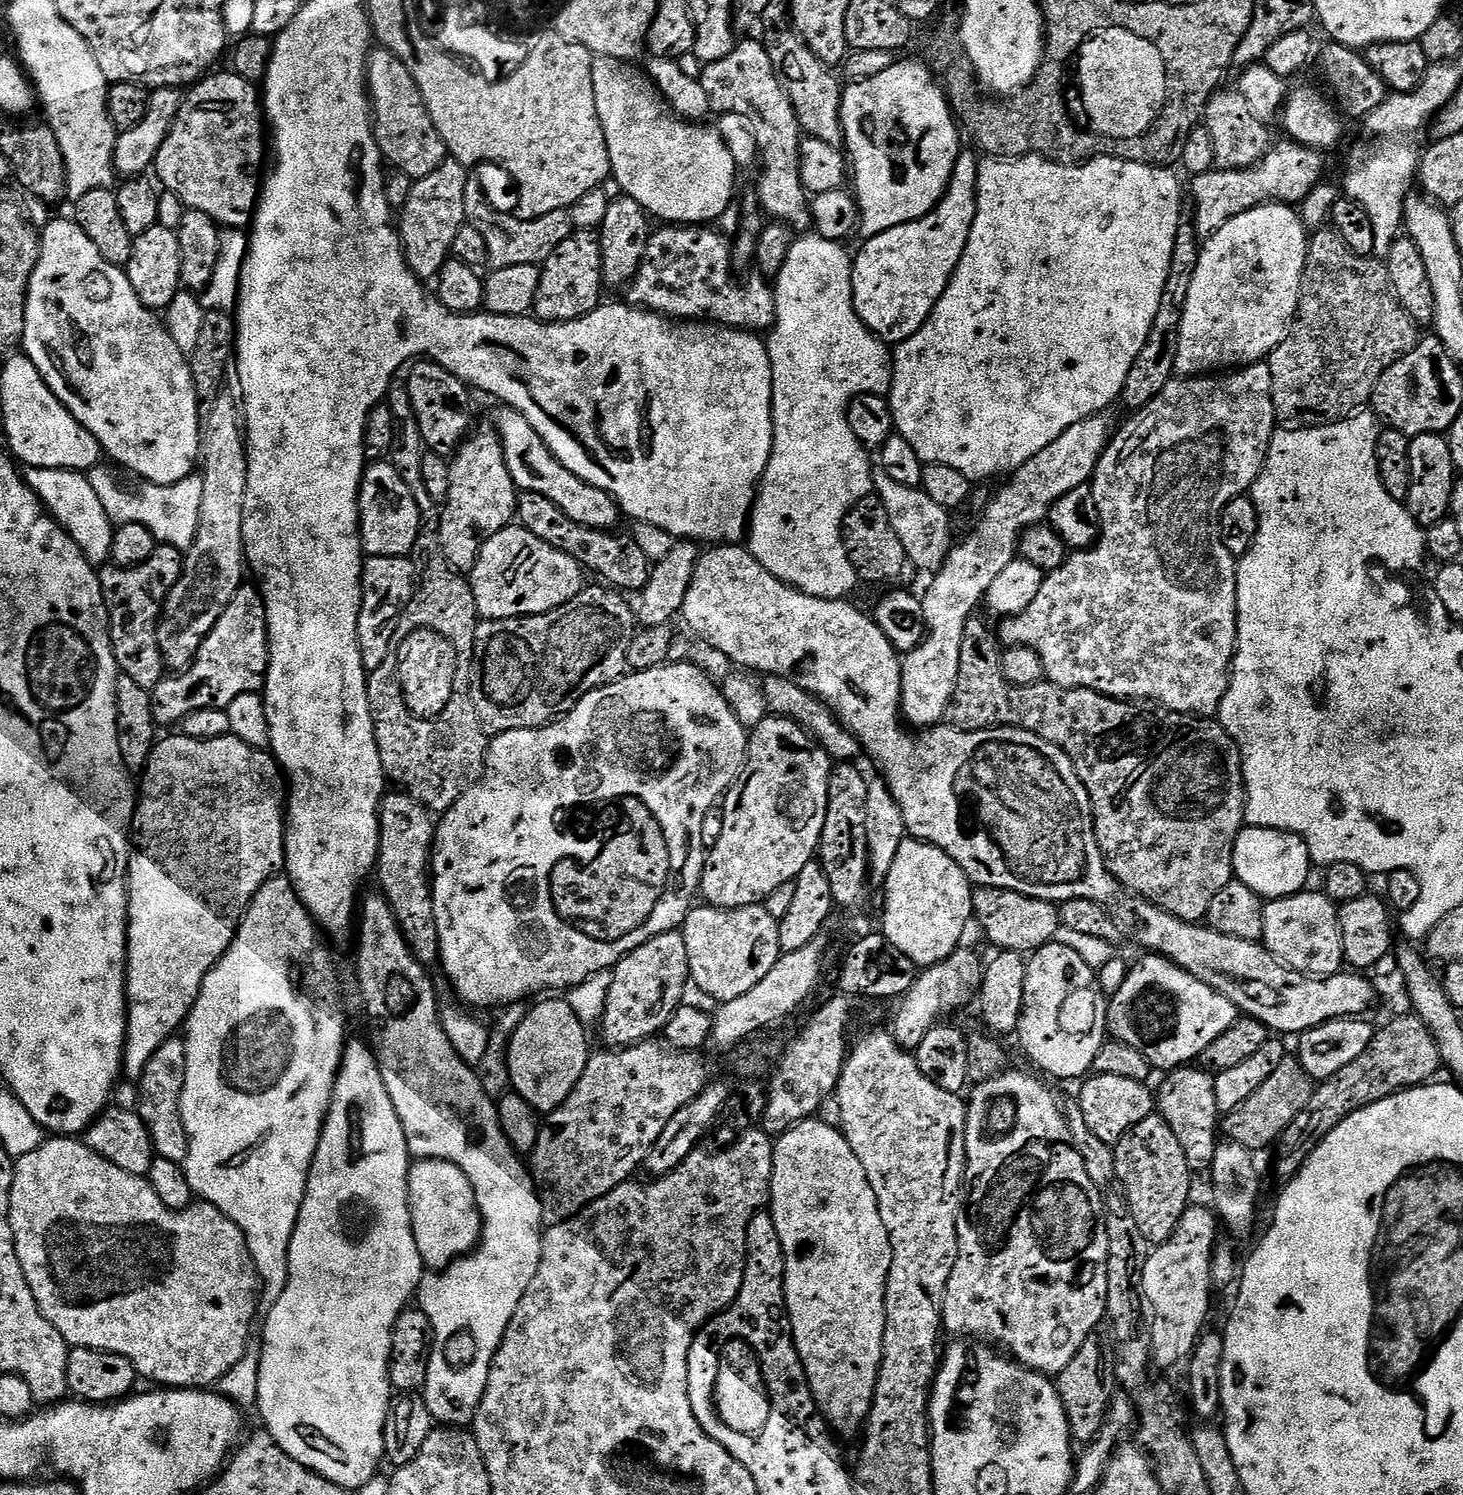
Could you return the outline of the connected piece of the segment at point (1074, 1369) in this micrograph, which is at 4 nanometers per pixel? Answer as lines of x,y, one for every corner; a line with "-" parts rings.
1090,1338
1082,1342
1078,1354
1070,1358
1070,1366
1062,1369
1054,1383
1073,1441
1080,1443
1081,1440
1081,1445
1084,1446
1091,1444
1104,1426
1104,1415
1108,1412
1108,1403
1112,1400
1112,1388
1114,1389
1112,1361
1108,1359
1099,1339

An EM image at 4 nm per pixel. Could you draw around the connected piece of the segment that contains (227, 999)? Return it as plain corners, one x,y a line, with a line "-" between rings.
270,879
254,894
244,912
244,919
236,925
236,937
226,950
224,957
208,971
200,987
198,998
190,1010
188,1019
182,1025
184,1041
184,1085
180,1095
180,1117
188,1135
188,1157
183,1162
184,1176
189,1187
203,1203
213,1204
231,1224
244,1234
248,1253
256,1266
261,1301
265,1305
278,1302
280,1289
288,1281
288,1238
294,1234
300,1207
304,1201
304,1191
308,1181
308,1171
312,1165
312,1155
320,1141
320,1131
324,1128
324,1116
328,1113
328,1103
332,1100
333,1084
340,1069
346,1035
344,1036
344,1008
340,1005
340,988
336,985
336,968
332,956
320,945
316,937
317,929
307,913
297,904
289,892
280,892
275,879

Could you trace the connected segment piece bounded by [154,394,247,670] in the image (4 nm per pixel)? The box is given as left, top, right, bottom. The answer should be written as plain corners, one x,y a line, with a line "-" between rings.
227,394
216,397
209,412
203,413
200,421
200,455
198,457
198,479
200,481
200,509
194,517
196,533
187,545
182,556
180,577
175,586
168,591
160,609
160,619
156,625
155,647
163,667
168,670
183,670
191,664
198,654
206,634
214,630
214,622
222,610
234,598
242,586
240,580
246,576
244,558
244,539
242,538
242,518
244,517
244,494
246,492
246,442
242,437
242,416
238,404

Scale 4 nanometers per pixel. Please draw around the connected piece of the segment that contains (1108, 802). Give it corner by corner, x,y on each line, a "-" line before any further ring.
968,634
962,642
960,651
960,665
958,666
958,680
954,686
952,701
948,707
946,717
947,723
957,732
988,732
992,728
1021,728
1024,732
1029,732
1032,736
1037,736
1043,745
1042,751
1048,757
1056,772
1068,784
1069,788
1079,790
1088,799
1088,804
1092,807
1092,820
1090,816
1090,832
1094,837
1094,848
1100,851
1100,856
1104,859
1103,867
1108,875
1115,881
1121,889
1129,888
1134,895
1140,896
1141,901
1147,902
1166,915
1170,915
1175,920
1183,921
1185,924
1200,924
1205,919
1210,910
1210,902
1214,902
1214,897
1228,884
1233,883
1234,873
1232,871
1232,859
1234,858
1234,842
1238,838
1241,828
1245,827
1246,817
1244,806
1246,797
1244,785
1230,769
1224,765
1224,760
1208,744
1203,744
1200,740
1175,740
1172,736
1160,732
1156,724
1151,724
1148,720
1143,720
1140,716
1135,716
1131,712
1127,703
1113,700
1111,696
1103,696
1101,692
1090,692
1085,688
1062,689
1056,684
1041,682
1031,684
1025,688
1013,688
1007,684
1004,676
1000,673
1000,656
995,652
998,648
997,641
988,636
973,636

